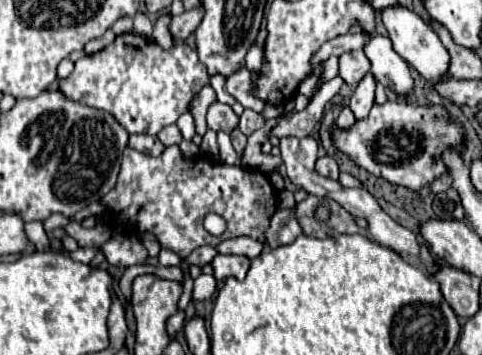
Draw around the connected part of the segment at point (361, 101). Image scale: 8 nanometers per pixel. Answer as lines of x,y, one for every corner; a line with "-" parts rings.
366,74
350,98
350,110
354,112
356,120
364,120
364,116
368,116
368,112
372,110
374,90
376,90
376,80
372,74

